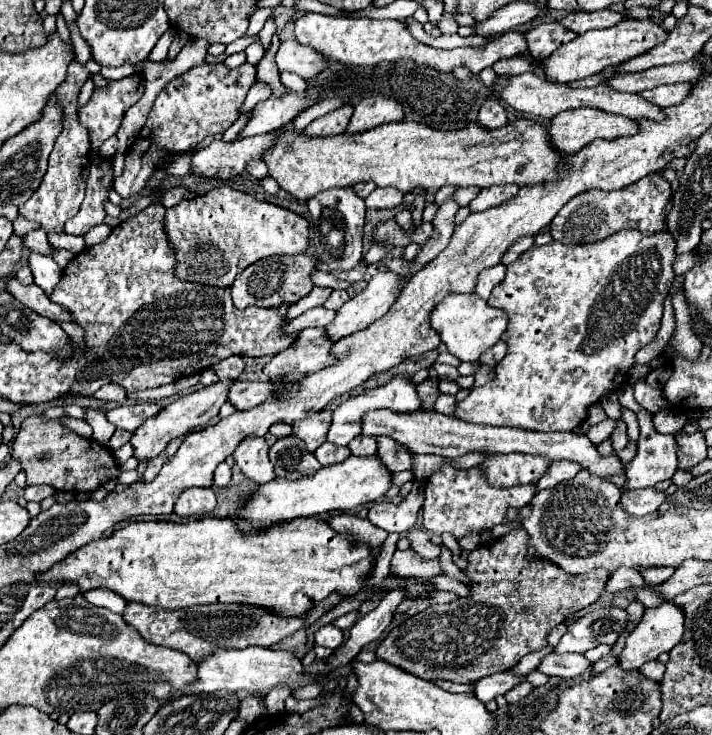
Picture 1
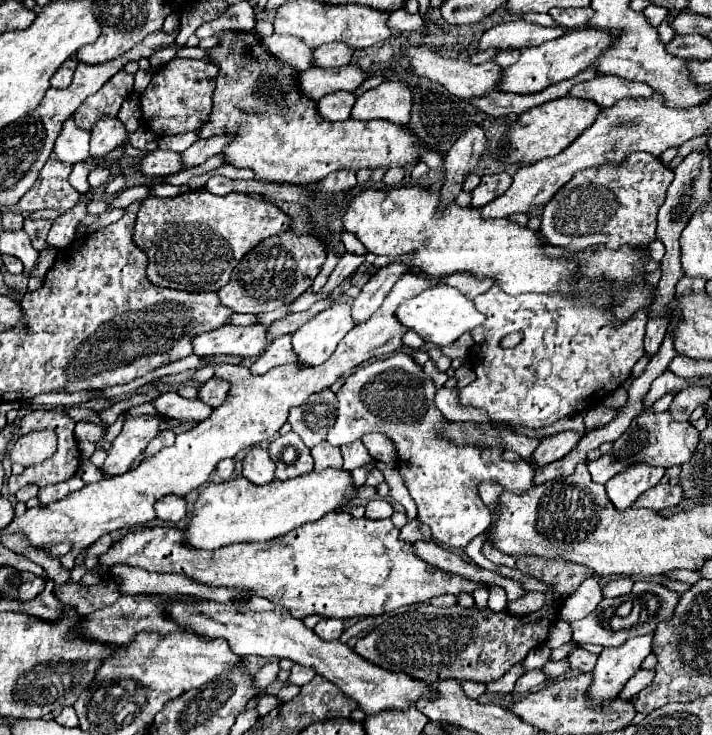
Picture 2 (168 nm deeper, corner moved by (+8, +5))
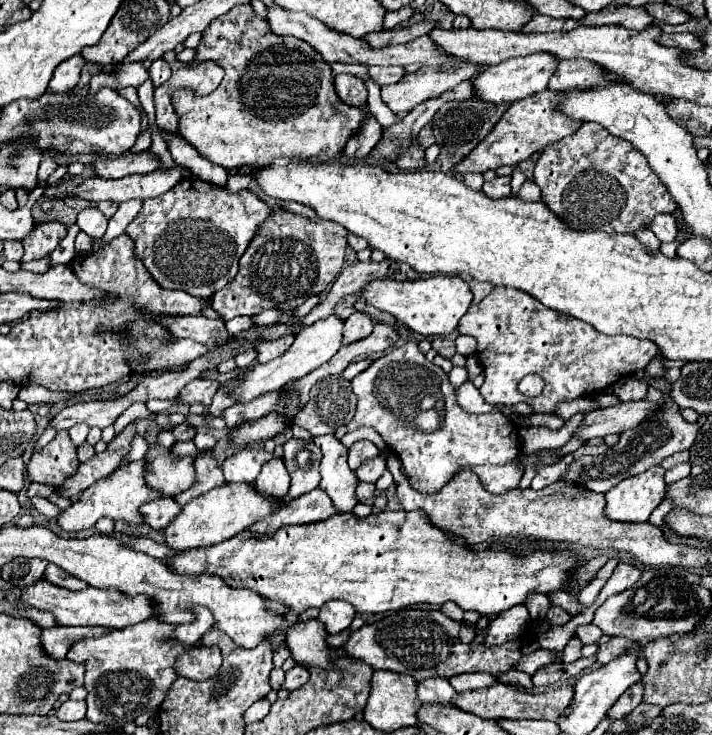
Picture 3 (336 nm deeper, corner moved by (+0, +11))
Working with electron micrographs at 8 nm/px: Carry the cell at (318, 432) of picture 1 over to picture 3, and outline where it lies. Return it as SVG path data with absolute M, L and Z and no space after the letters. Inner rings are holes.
M328 376L314 384L310 400L294 418L296 426L306 428L312 436L334 434L336 428L348 424L356 410L356 394L342 376Z

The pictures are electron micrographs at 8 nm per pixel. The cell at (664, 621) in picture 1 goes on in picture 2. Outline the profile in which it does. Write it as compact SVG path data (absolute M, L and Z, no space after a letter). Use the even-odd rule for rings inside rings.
M654 634L628 638L622 646L604 648L594 668L594 682L588 690L594 706L606 704L624 688L628 678L640 668L642 660L652 652Z

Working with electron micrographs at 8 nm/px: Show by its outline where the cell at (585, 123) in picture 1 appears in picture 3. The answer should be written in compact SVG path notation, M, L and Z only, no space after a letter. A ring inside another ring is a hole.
M542 90L538 94L532 94L532 96L526 96L522 100L512 102L510 108L498 120L498 124L492 128L492 132L464 160L460 160L456 166L452 166L452 172L458 172L458 174L468 174L468 172L484 174L486 170L496 170L504 164L516 166L518 162L530 158L534 152L542 150L546 144L558 142L564 136L574 134L576 128L582 122L570 120L568 116L562 116L562 112L558 112L556 102L560 98L562 98L562 94L558 94L558 92Z

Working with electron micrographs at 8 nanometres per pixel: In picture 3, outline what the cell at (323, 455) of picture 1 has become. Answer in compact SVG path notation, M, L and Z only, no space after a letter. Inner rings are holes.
M332 434L314 438L314 444L320 446L324 454L320 462L320 474L322 474L320 488L332 498L338 512L352 512L352 508L358 504L356 498L358 478L348 468L346 462L348 450Z

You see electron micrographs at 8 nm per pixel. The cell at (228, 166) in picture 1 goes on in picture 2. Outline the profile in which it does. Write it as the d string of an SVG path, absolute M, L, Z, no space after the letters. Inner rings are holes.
M154 150L144 156L140 162L140 172L146 176L166 176L166 174L176 174L182 170L182 154L178 152L162 152Z

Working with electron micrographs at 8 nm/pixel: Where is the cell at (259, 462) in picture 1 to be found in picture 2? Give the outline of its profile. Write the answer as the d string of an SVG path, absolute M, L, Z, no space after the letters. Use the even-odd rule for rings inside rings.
M260 446L248 448L248 454L242 460L242 476L254 484L266 484L274 480L274 468L276 464L270 460L268 450Z

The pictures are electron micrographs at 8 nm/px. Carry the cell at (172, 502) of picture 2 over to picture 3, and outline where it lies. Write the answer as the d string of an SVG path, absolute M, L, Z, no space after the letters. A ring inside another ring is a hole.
M158 498L152 500L150 504L144 504L138 514L144 518L144 524L148 524L154 530L162 530L166 528L166 524L170 524L170 520L174 520L174 516L178 516L180 512L180 504L174 498Z

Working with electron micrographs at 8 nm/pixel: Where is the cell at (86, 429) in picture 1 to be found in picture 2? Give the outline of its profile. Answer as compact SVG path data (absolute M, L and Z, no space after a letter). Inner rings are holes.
M76 422L74 434L80 442L96 442L104 436L104 430L100 426L94 426L92 422Z

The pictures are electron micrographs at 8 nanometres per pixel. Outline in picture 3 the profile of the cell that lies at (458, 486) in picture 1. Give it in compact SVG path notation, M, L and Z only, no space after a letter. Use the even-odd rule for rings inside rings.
M406 342L404 346L390 350L372 362L368 370L352 380L352 390L358 396L356 414L352 422L338 428L334 436L342 438L346 432L352 432L360 426L378 430L386 446L402 460L404 470L410 476L410 484L420 492L438 492L454 474L458 474L468 464L508 464L520 452L516 426L496 410L488 414L464 412L456 402L456 388L448 382L448 374L434 364L428 366L428 360L418 350L416 342Z

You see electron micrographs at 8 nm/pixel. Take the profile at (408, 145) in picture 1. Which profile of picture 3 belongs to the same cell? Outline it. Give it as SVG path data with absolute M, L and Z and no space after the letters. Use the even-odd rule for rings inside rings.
M236 4L230 12L226 12L224 16L220 16L218 20L212 20L210 22L210 26L202 32L202 40L200 40L200 44L196 46L196 50L194 50L194 60L190 62L190 64L194 64L194 62L206 62L206 60L214 60L214 62L218 62L222 68L224 68L224 80L220 82L220 86L212 92L212 94L208 94L208 96L196 96L196 92L192 90L192 88L178 88L178 90L174 90L172 92L172 104L174 104L174 112L178 114L178 134L190 144L190 146L194 146L196 150L198 150L198 154L202 156L202 158L206 158L206 160L210 160L210 162L214 162L214 164L218 164L218 166L222 166L222 168L226 168L226 170L238 170L238 168L242 168L244 164L258 164L258 166L262 166L262 164L270 164L270 160L274 160L274 158L278 158L278 156L304 156L304 158L318 158L318 160L328 160L328 158L334 158L338 152L342 152L344 150L344 144L346 144L346 140L358 130L358 124L362 124L362 108L354 108L354 106L348 106L348 104L344 104L340 98L338 98L338 94L336 94L336 88L334 88L334 76L332 76L332 68L330 68L330 64L326 64L324 60L322 60L322 56L310 46L310 44L306 44L306 42L302 42L302 40L298 40L298 38L294 38L294 36L278 36L278 34L274 34L274 32L270 32L270 28L268 28L268 24L266 24L266 20L264 18L260 18L254 10L252 10L252 6L250 4Z

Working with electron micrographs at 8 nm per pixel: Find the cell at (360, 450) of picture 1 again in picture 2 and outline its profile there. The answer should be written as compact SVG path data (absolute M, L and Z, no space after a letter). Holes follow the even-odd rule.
M360 440L342 446L342 456L344 456L344 468L346 470L354 470L354 468L370 462L370 454Z

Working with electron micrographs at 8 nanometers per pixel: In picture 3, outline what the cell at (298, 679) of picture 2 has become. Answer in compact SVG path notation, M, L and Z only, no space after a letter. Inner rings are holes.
M294 666L292 670L288 670L288 672L286 672L286 680L284 680L282 688L284 688L284 690L288 690L288 692L292 692L292 690L300 688L302 684L306 684L308 676L310 676L310 674L308 674L308 670L306 670L306 668L302 668L302 666Z

